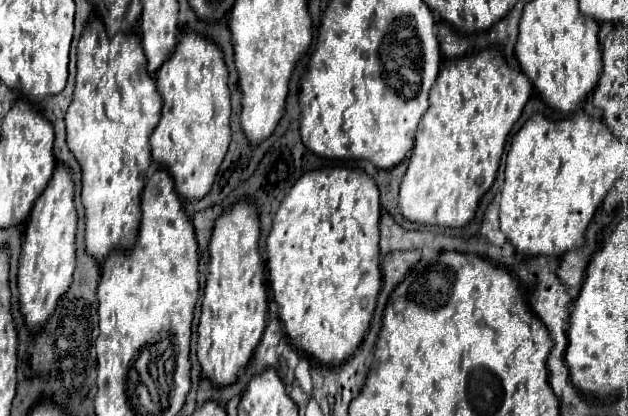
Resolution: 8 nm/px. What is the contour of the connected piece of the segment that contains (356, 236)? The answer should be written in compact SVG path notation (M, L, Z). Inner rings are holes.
M342 168L312 170L304 174L286 194L274 216L272 232L266 240L270 290L288 336L298 340L300 348L318 362L340 364L350 358L368 330L382 284L378 262L378 222L380 202L374 180L360 172Z

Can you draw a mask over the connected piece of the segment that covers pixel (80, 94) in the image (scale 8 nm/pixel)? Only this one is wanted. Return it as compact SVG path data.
M94 18L82 32L78 42L78 68L74 98L66 112L68 148L82 166L82 204L86 208L86 250L102 262L116 248L130 248L140 224L140 194L146 182L146 172L152 164L148 138L158 124L162 98L158 98L156 82L146 70L146 56L140 36L130 32L126 36L108 38L102 20Z

